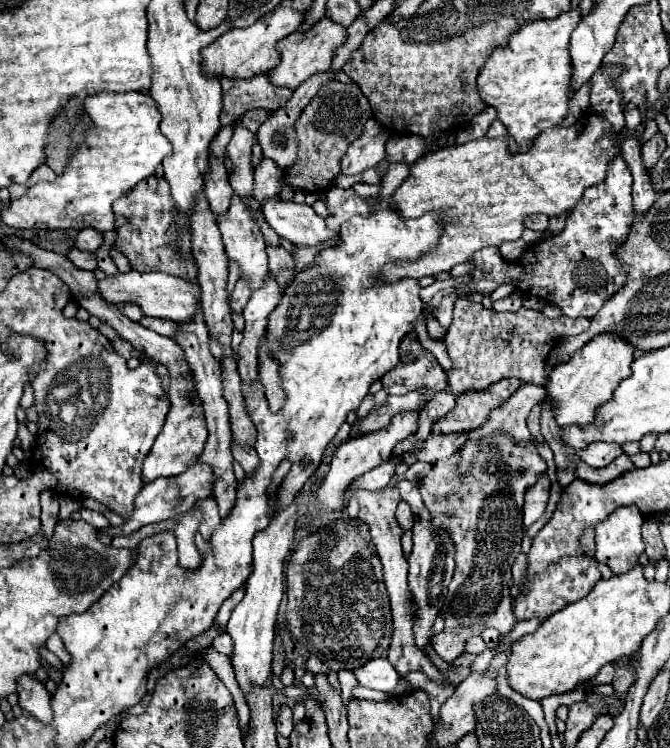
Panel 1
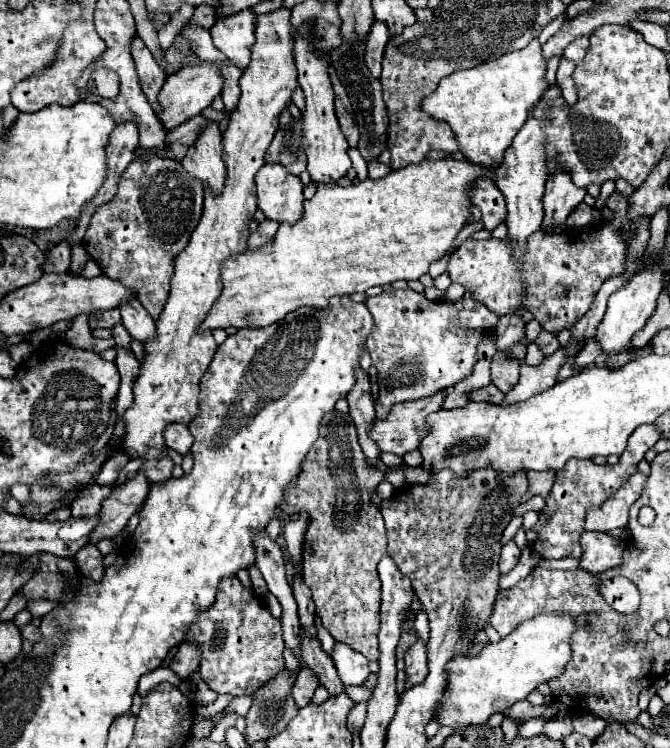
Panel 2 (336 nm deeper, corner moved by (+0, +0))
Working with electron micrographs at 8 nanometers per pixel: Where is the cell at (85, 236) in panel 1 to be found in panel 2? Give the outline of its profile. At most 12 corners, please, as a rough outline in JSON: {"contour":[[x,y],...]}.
{"contour":[[61,241],[45,259],[45,273],[65,273],[71,263],[71,245]]}

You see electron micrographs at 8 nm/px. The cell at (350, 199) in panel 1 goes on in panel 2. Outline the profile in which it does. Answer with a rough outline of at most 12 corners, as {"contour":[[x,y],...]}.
{"contour":[[423,159],[315,183],[221,267],[201,331],[419,279],[497,167]]}

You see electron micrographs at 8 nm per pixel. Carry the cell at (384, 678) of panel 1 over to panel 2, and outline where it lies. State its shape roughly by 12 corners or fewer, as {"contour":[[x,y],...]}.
{"contour":[[343,643],[331,657],[345,685],[363,685],[371,675],[365,655]]}

